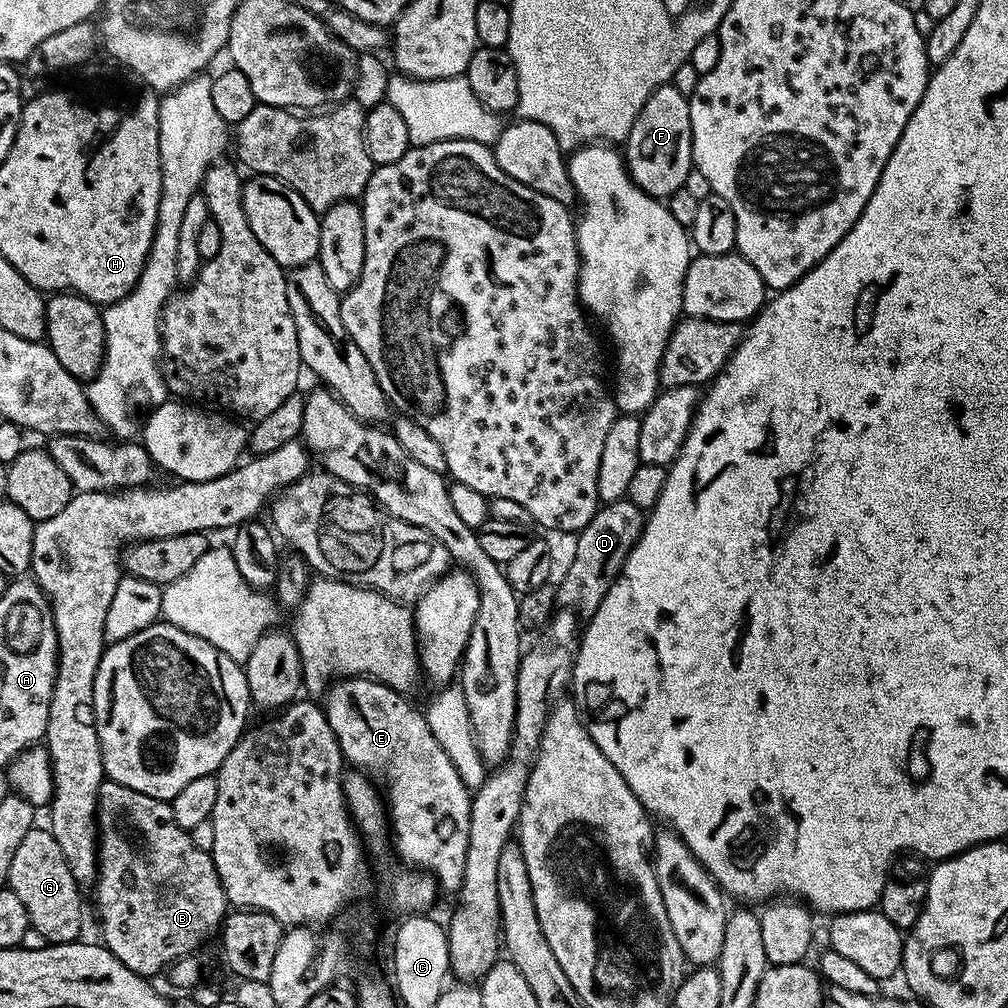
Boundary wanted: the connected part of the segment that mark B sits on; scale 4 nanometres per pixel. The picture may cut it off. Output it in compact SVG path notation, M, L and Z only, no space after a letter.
M105 779L103 786L100 787L98 794L98 802L96 803L96 823L98 825L98 851L100 853L100 867L98 875L94 881L94 889L96 888L96 912L100 915L100 932L102 943L105 948L109 948L114 954L114 958L118 958L118 962L122 962L130 970L134 970L138 975L145 978L155 977L155 972L163 973L169 965L180 960L183 956L190 956L199 953L199 948L207 942L208 939L215 937L219 933L226 913L229 911L230 905L222 882L218 878L218 870L212 861L211 851L199 848L192 841L193 837L182 826L178 826L178 822L174 822L174 810L171 803L158 798L150 798L150 794L138 794L138 790L130 790L130 786L122 786L118 782Z

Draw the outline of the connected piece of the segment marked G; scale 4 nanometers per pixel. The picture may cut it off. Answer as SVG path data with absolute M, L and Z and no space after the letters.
M34 826L26 838L22 838L14 862L10 862L7 887L18 894L22 906L26 906L29 925L49 944L74 944L81 939L80 931L84 928L84 904L80 901L82 888L74 874L70 874L70 866L66 866L62 846L58 846L47 827Z

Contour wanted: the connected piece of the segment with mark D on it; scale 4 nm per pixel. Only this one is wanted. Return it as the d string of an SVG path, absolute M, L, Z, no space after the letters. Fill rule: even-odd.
M627 498L601 505L594 518L578 533L575 559L566 577L555 585L556 603L561 609L575 610L581 619L589 620L597 612L609 586L621 572L630 550L644 529L645 511Z

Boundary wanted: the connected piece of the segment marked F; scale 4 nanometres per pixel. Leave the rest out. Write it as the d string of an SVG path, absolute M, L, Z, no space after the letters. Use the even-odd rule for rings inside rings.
M670 82L654 90L654 94L650 94L650 98L642 106L638 118L634 118L634 126L622 152L626 157L629 176L646 194L667 198L684 187L687 175L694 167L688 97L678 94L678 90Z

